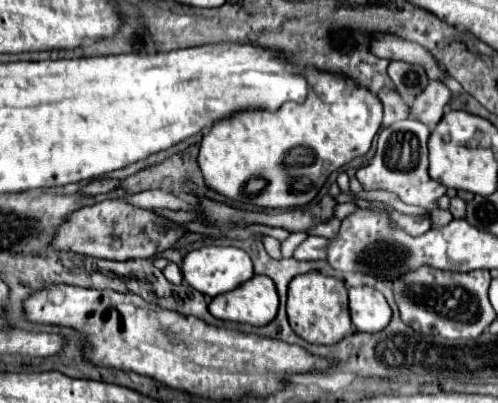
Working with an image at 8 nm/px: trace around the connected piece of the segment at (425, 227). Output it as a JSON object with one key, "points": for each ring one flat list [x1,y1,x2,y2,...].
{"points":[[390,212,390,220,394,222,394,226,408,232,410,236,422,236,430,230,430,218,424,216,406,216,400,212]]}

